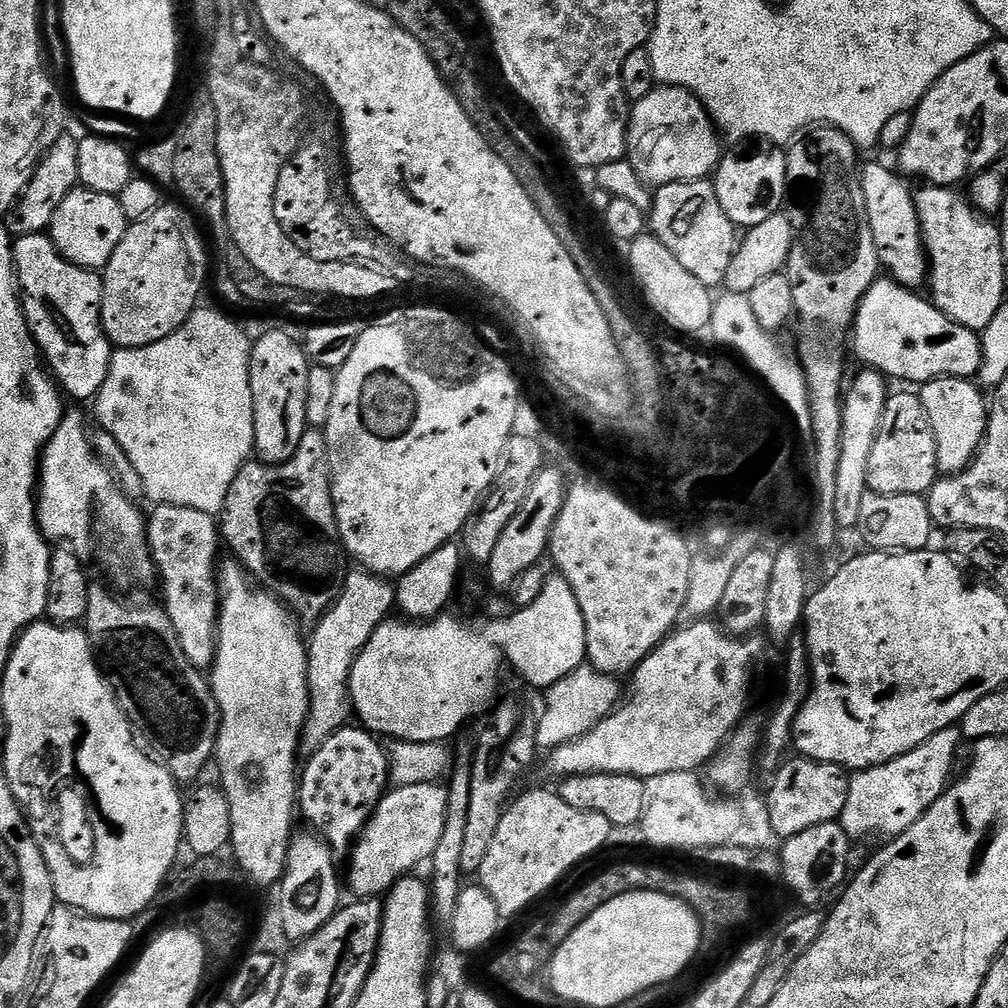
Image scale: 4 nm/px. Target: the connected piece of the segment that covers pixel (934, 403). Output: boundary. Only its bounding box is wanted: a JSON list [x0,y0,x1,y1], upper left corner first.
[918,376,988,474]

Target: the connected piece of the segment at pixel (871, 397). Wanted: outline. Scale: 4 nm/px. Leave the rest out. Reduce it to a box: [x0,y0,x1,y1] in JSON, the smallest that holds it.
[834,370,890,529]

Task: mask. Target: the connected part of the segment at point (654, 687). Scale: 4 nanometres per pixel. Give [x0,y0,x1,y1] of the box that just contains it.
[547,618,769,778]

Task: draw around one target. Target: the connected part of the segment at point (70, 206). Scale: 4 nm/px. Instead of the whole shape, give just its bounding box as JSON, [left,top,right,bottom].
[50,186,129,270]

